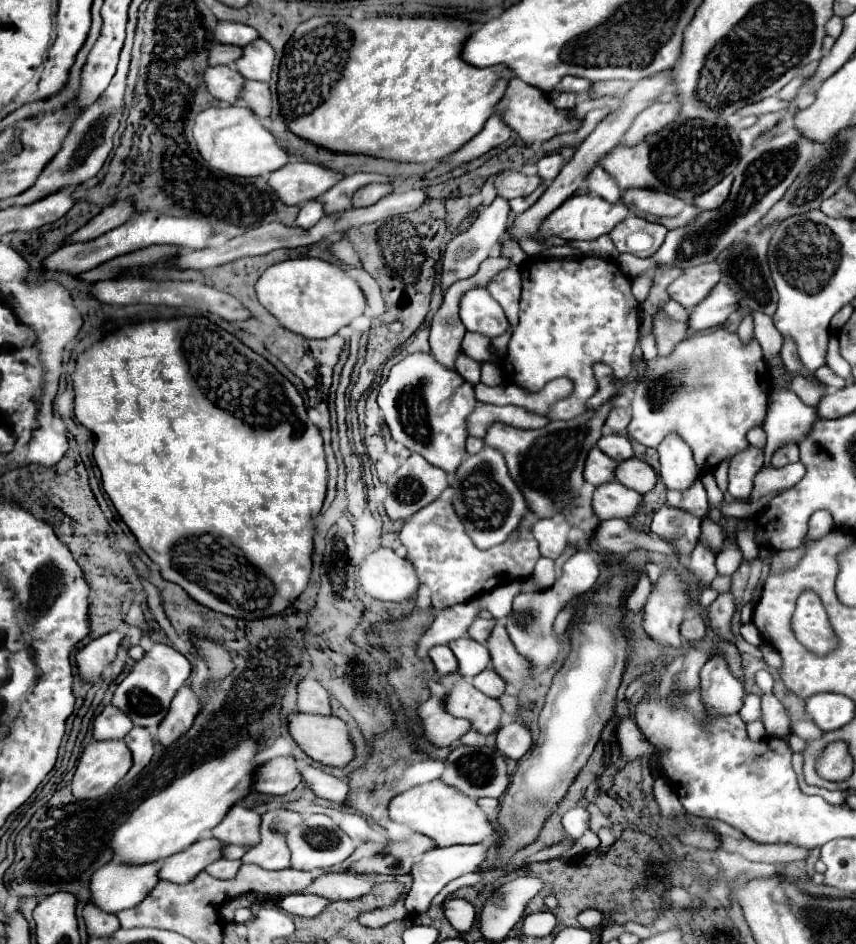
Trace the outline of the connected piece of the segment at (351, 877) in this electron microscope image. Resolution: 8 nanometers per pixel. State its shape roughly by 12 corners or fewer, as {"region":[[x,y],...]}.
{"region":[[353,871],[319,875],[305,893],[329,901],[355,899],[375,883],[399,881],[411,887],[411,874]]}

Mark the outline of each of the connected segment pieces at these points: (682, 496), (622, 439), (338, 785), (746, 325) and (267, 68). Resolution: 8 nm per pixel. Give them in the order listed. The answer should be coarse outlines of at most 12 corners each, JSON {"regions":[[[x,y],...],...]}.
{"regions":[[[701,481],[683,493],[667,491],[667,505],[707,517],[711,505]],[[625,433],[603,435],[597,447],[615,461],[633,457]],[[301,767],[323,799],[349,803],[349,785],[321,769]],[[743,309],[739,335],[743,341],[753,337],[753,319]],[[257,39],[235,63],[245,79],[269,81],[273,47]]]}

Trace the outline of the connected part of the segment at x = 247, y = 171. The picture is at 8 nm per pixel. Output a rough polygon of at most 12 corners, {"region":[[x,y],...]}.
{"region":[[243,105],[209,107],[193,137],[213,169],[269,175],[291,161]]}

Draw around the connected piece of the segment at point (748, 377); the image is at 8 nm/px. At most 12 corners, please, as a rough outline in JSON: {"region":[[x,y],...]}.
{"region":[[715,329],[647,363],[627,435],[697,467],[749,447],[771,389],[757,339]]}

